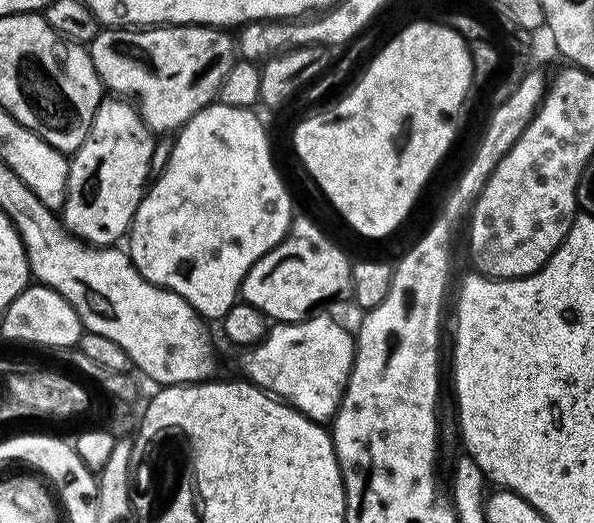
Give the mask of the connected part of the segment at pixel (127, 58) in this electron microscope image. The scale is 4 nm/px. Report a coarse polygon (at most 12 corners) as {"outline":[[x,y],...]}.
{"outline":[[216,26],[102,28],[103,87],[155,132],[219,97],[236,42]]}

